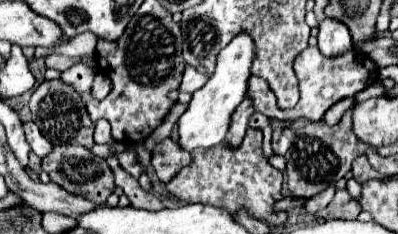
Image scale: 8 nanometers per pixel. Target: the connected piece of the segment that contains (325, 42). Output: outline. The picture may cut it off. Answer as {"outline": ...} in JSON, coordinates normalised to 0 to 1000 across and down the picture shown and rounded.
{"outline":[[[812,81],[802,98],[802,218],[822,244],[862,235],[862,218],[882,218],[887,175],[862,98],[852,81]]]}

